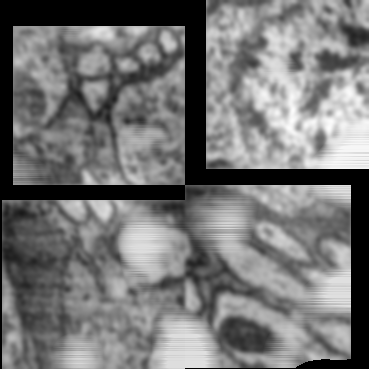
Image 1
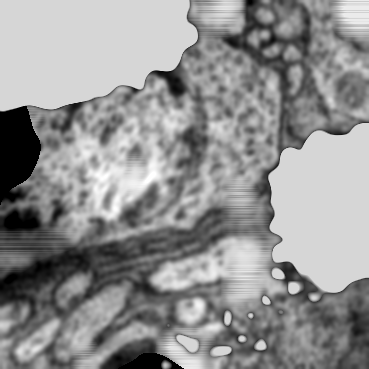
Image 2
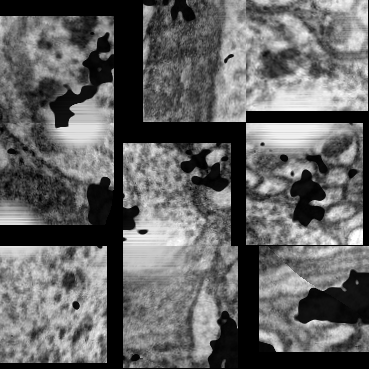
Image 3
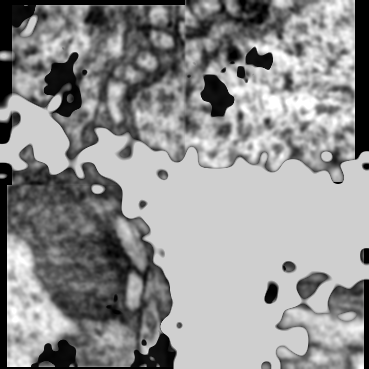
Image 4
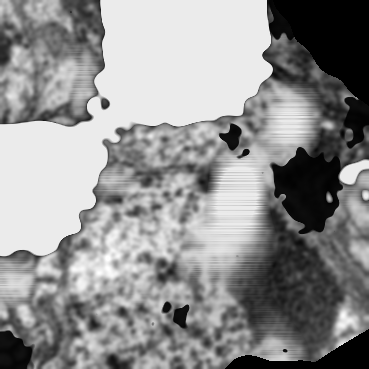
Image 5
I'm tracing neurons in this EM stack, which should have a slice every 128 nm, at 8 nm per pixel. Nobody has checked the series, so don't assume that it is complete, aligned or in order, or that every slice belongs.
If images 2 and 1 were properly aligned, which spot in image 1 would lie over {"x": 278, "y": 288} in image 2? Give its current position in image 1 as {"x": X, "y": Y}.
{"x": 133, "y": 308}

